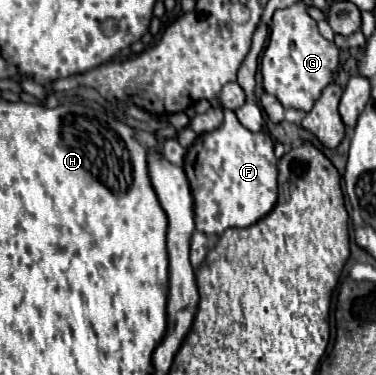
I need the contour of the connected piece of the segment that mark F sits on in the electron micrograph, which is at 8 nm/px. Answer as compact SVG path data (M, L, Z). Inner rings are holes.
M224 110L224 122L218 130L202 134L188 148L184 160L184 172L190 182L194 198L194 220L196 230L208 236L220 236L228 228L248 228L266 216L278 198L278 160L274 156L274 142L264 132L250 132L244 128L232 110Z

